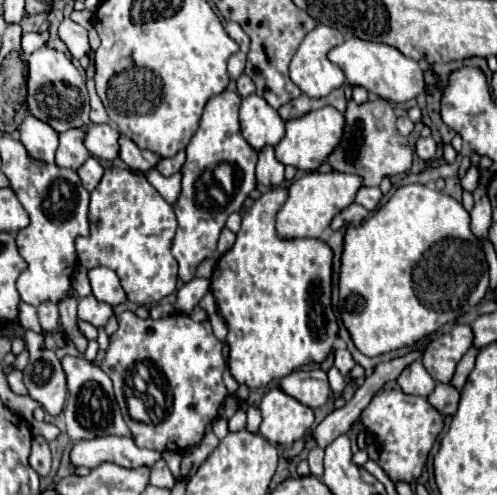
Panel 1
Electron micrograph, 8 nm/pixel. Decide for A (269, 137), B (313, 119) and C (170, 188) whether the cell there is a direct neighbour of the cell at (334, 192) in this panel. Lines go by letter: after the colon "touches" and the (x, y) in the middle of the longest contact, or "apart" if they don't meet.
A: apart
B: touches (313, 171)
C: apart

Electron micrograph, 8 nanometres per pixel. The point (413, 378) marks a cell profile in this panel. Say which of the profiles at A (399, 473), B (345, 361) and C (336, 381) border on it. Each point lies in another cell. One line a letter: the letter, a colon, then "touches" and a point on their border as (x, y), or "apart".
A: touches (410, 394)
B: apart
C: apart

